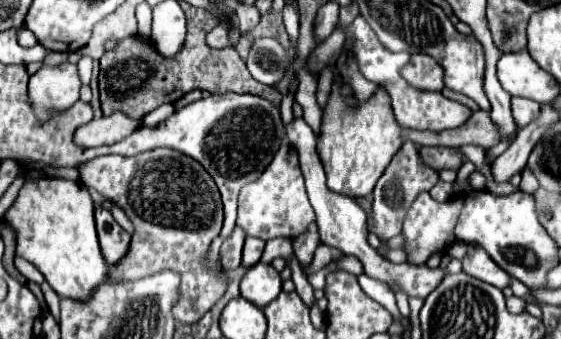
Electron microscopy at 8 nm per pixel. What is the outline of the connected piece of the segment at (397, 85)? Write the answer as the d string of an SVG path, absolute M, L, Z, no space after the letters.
M356 16L356 20L344 28L344 34L352 46L352 52L358 60L358 68L360 68L362 76L370 82L376 82L380 88L386 88L386 92L390 94L392 110L394 110L394 116L400 126L412 128L412 130L442 132L442 130L462 126L468 120L468 116L472 114L470 108L462 106L460 102L444 98L442 92L424 92L424 90L418 90L418 88L410 86L408 82L404 82L400 70L406 66L410 54L408 52L390 52L382 42L378 42L374 30L368 26L368 22L364 22L364 18Z

